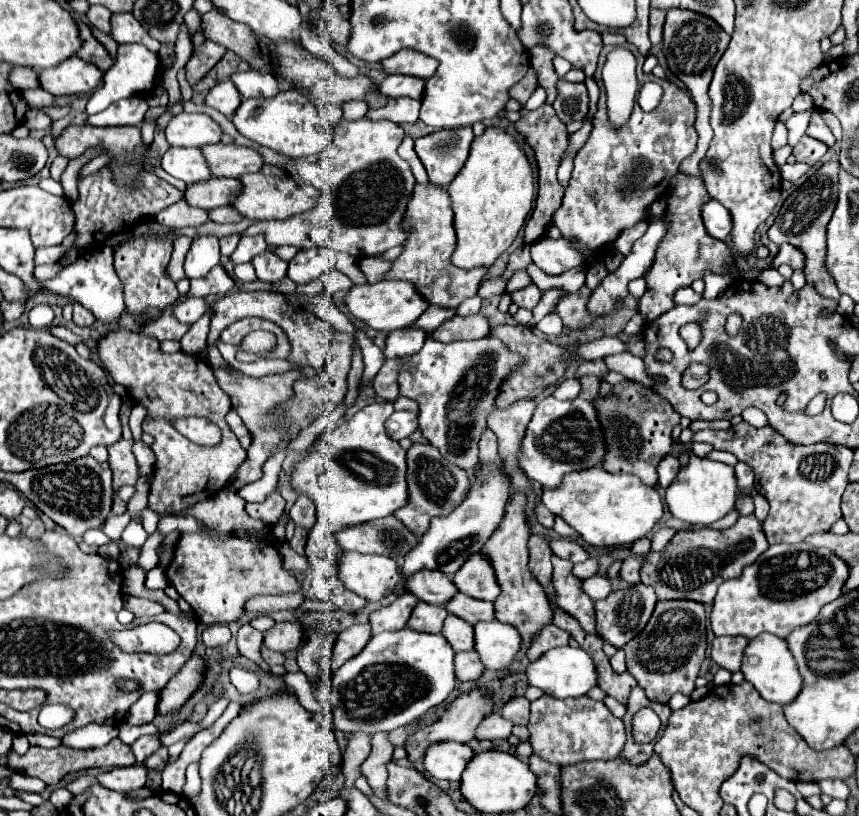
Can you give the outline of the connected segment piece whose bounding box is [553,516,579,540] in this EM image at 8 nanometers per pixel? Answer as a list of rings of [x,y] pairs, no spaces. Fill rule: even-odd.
[[[555,516],[555,532],[559,534],[559,536],[563,536],[563,538],[571,538],[571,540],[577,540],[579,538],[579,534],[561,518],[561,516]]]

